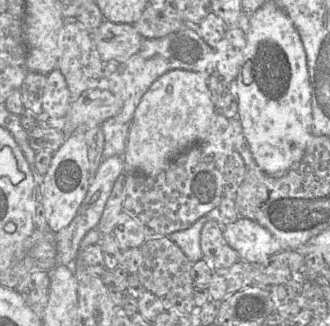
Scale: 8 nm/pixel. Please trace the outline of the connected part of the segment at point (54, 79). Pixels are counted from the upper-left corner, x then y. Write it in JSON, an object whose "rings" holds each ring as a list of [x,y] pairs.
{"rings":[[[58,68],[47,74],[42,110],[51,118],[65,117],[71,104],[67,83]]]}

